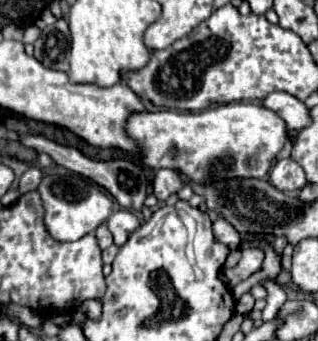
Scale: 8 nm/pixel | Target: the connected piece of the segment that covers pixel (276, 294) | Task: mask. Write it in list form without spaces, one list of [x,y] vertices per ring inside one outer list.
[[[271,279],[259,281],[261,287],[267,289],[267,305],[263,309],[263,321],[271,321],[275,317],[275,313],[279,311],[279,307],[287,301],[287,295],[283,289],[279,289]]]

